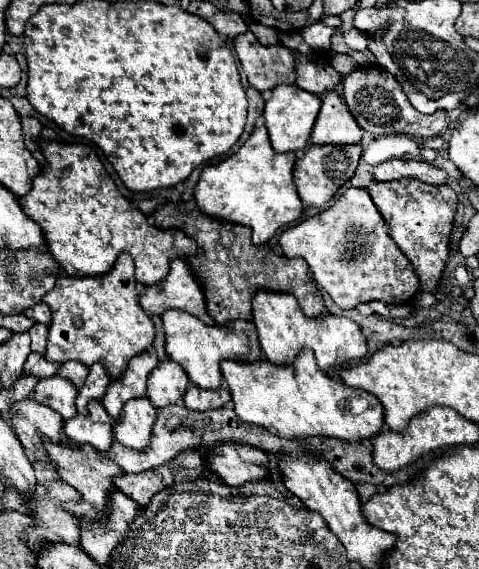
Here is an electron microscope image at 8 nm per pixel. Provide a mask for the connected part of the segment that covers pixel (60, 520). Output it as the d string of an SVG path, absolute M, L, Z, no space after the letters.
M47 482L47 484L37 484L37 492L35 496L29 496L29 508L35 516L35 526L27 528L27 544L31 546L31 550L39 550L41 542L47 544L71 544L71 546L79 546L81 540L81 526L79 526L79 518L75 514L71 514L69 510L63 508L65 502L81 502L81 494L71 488L65 482Z

